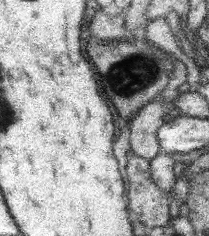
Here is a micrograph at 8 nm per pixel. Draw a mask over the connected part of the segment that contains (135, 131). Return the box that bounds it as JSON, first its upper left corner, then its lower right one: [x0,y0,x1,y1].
[126,96,176,161]

